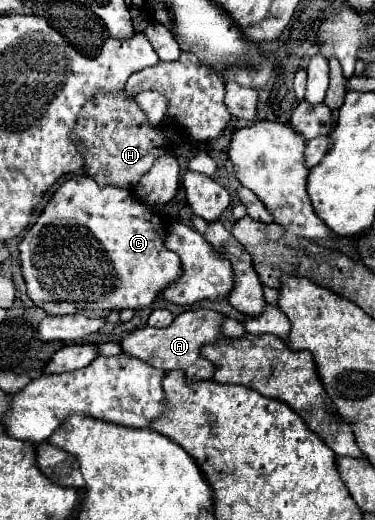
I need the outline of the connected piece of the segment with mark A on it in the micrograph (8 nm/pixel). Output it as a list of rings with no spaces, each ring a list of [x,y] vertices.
[[[198,308],[198,310],[190,310],[184,312],[180,316],[174,318],[174,322],[166,328],[152,328],[152,326],[144,326],[138,330],[132,330],[122,342],[122,352],[126,356],[134,356],[154,368],[160,368],[164,372],[168,370],[182,370],[188,382],[200,382],[200,380],[208,380],[212,378],[212,372],[216,370],[208,360],[204,360],[200,356],[200,348],[204,344],[212,344],[218,340],[220,336],[220,324],[222,324],[224,316],[214,312],[214,310],[206,310],[206,308]]]

